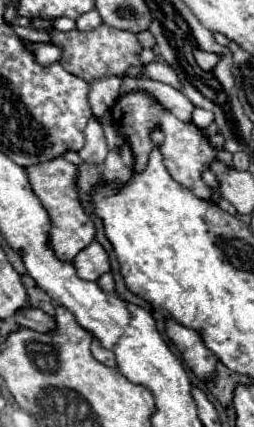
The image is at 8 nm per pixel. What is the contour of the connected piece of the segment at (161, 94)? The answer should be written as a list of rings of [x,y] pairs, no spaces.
[[[124,78],[120,84],[120,94],[130,94],[130,92],[148,92],[162,108],[172,112],[176,118],[184,122],[192,118],[192,108],[194,108],[192,102],[178,88],[172,88],[170,84],[146,78]]]

